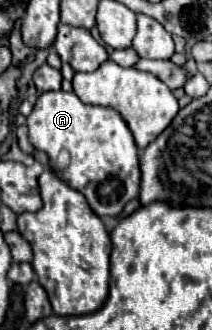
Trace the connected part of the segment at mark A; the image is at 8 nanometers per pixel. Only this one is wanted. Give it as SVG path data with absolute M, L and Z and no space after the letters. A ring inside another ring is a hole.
M44 92L28 116L28 140L36 150L48 154L50 164L60 150L68 150L72 162L62 180L80 192L96 216L118 218L124 206L140 192L138 148L122 116L104 106L88 106L74 92Z

